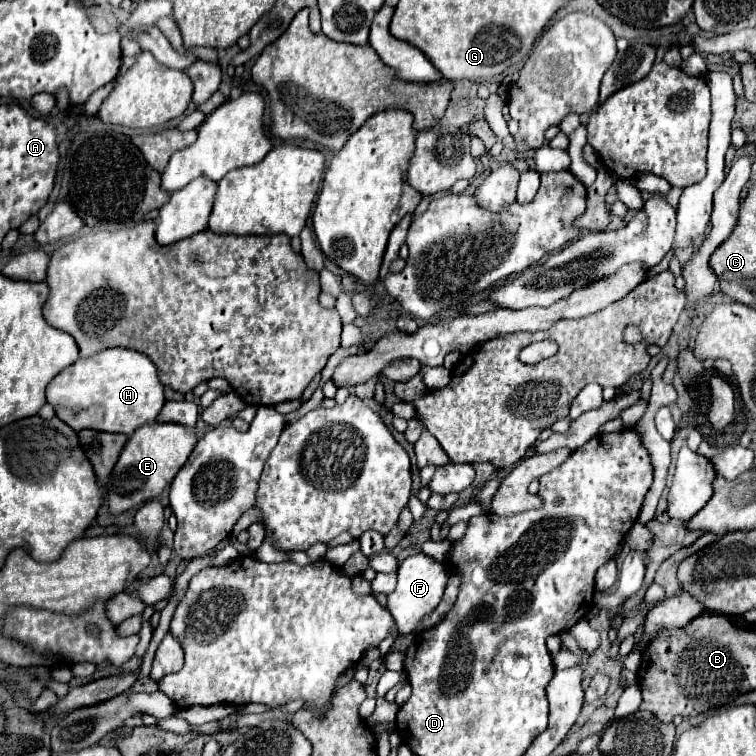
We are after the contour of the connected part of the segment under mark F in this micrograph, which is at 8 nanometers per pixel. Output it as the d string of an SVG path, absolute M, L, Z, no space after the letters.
M415 553L399 565L397 589L391 595L387 595L387 609L391 611L401 635L409 635L409 633L419 631L421 621L425 617L429 617L435 611L435 607L439 605L443 591L447 587L447 579L449 579L447 565L435 561L433 557L429 557L425 553Z

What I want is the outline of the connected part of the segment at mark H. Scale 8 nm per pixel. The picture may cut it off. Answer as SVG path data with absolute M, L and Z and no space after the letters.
M105 349L91 357L79 357L73 365L63 369L47 385L47 403L53 405L55 415L73 431L95 429L109 433L133 435L141 425L153 423L165 403L163 385L157 377L155 365L139 351Z

